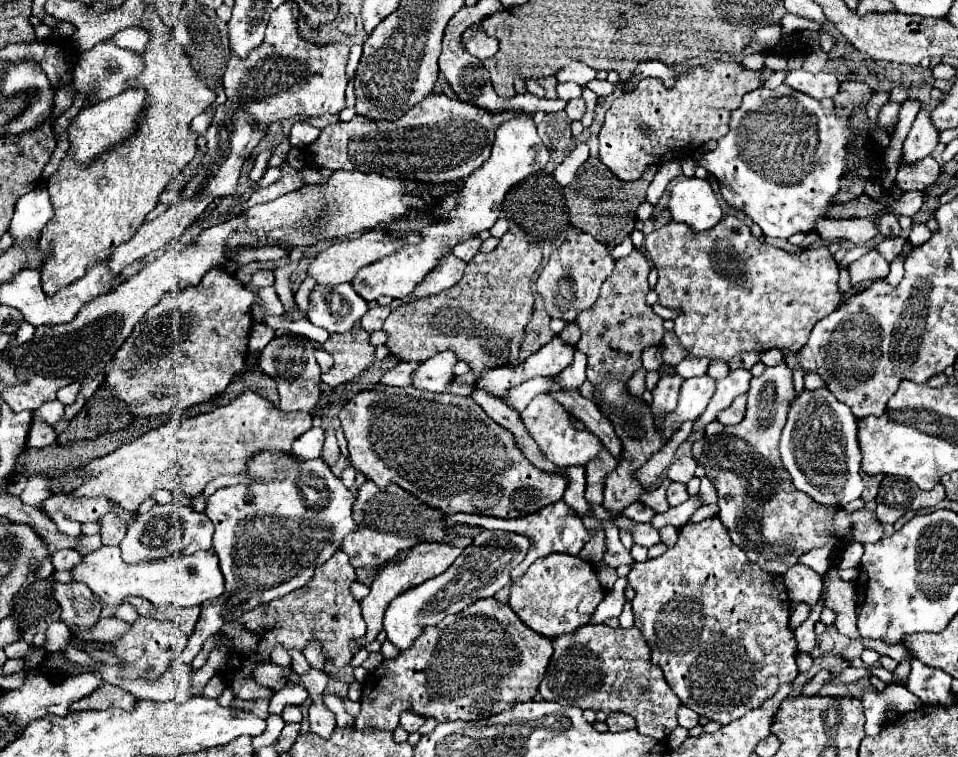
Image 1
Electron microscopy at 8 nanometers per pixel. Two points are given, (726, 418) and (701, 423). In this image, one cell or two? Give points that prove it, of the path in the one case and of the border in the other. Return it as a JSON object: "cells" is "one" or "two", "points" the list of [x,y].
{"cells":"two","points":[[717,420],[717,415],[721,411],[730,407],[731,403],[739,395],[747,393]]}

